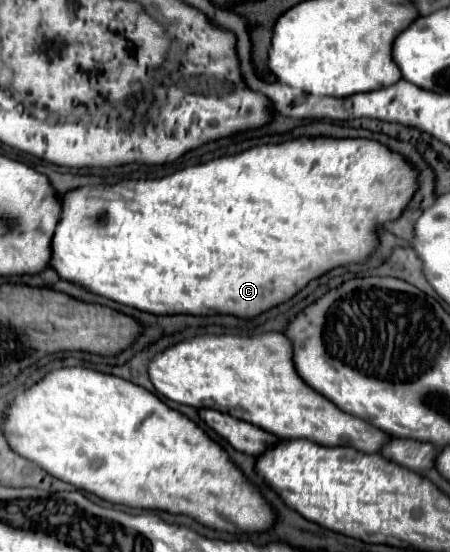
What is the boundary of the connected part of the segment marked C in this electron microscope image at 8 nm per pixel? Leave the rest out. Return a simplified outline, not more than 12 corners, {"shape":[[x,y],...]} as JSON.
{"shape":[[294,139],[62,195],[50,265],[254,319],[366,263],[418,169]]}

